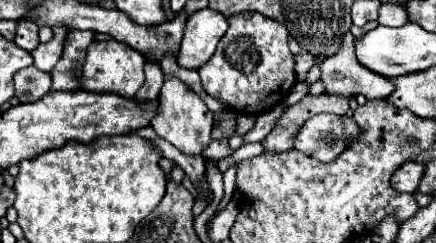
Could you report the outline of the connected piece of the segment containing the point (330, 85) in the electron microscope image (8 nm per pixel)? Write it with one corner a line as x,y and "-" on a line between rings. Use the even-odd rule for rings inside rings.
351,32
345,33
341,51
321,63
321,79
327,93
347,97
361,93
367,99
385,99
395,89
391,79
377,77
377,73
369,73
369,69
357,63

